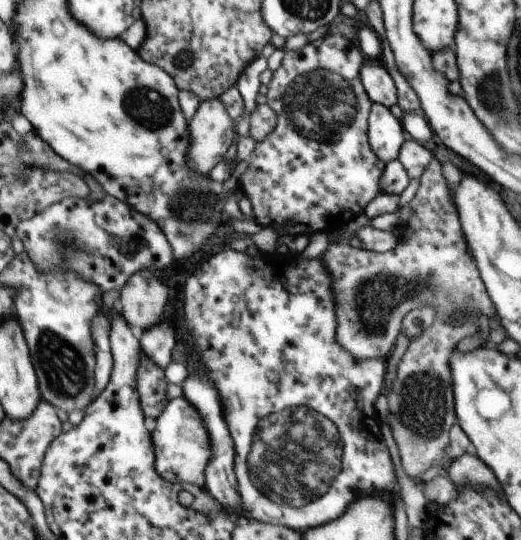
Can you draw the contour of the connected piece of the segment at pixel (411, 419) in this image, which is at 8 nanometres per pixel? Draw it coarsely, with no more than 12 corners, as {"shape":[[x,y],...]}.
{"shape":[[434,320],[410,340],[386,390],[386,426],[416,484],[444,456],[448,358],[472,322]]}

